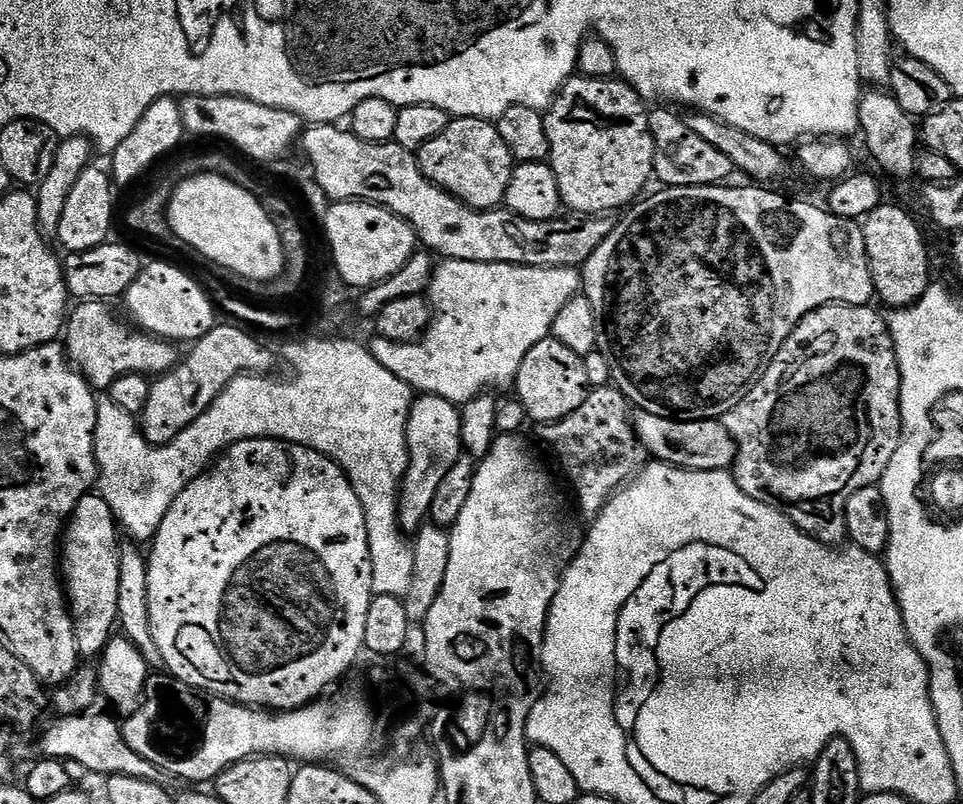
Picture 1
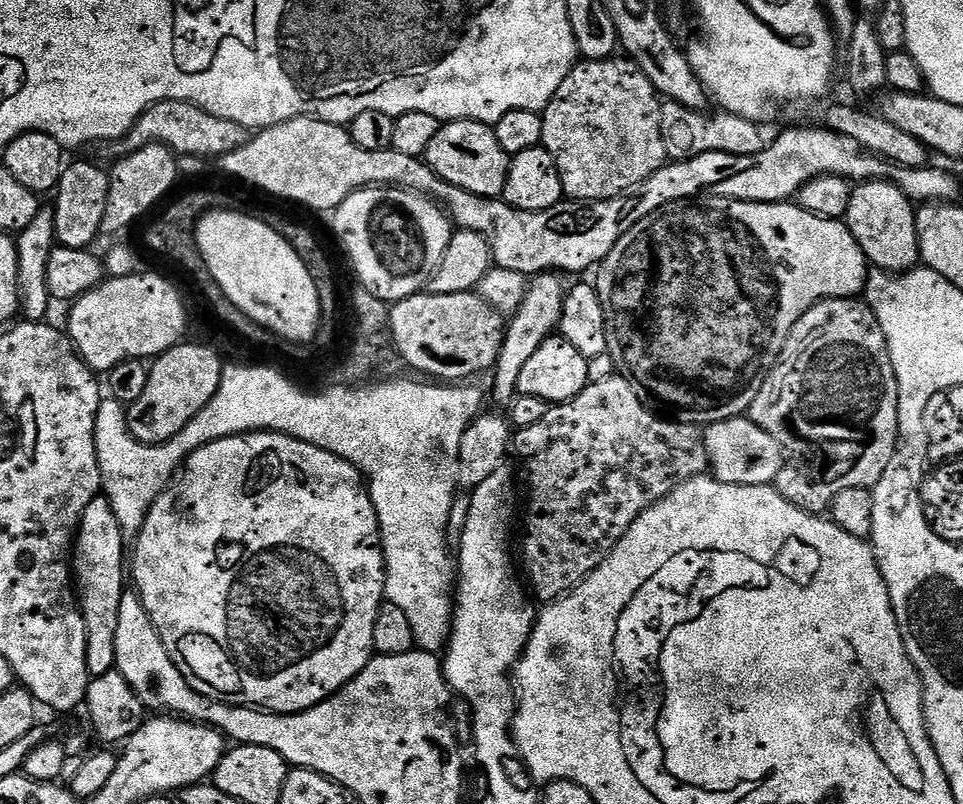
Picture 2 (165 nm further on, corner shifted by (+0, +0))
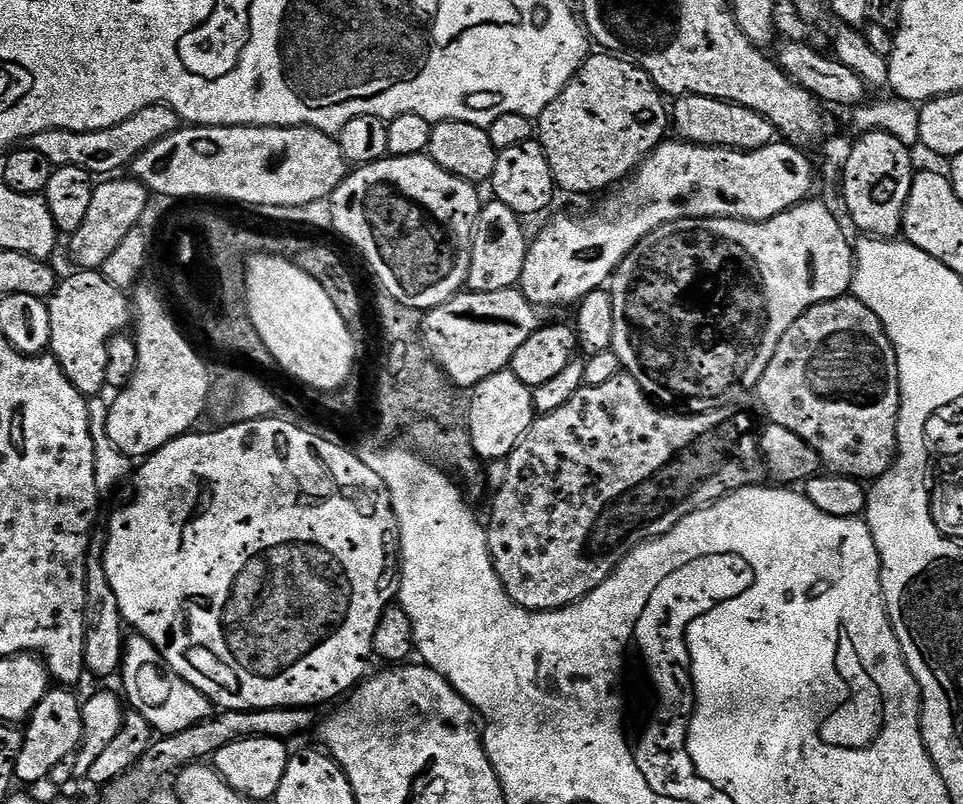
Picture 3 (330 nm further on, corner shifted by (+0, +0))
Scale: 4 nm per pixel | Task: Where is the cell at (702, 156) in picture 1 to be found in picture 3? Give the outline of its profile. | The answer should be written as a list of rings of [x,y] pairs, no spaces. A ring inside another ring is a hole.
[[[681,96],[673,104],[676,105],[671,105],[670,120],[674,125],[674,132],[676,128],[675,135],[690,144],[753,152],[773,143],[778,136],[775,126],[767,118],[746,106],[705,96]]]

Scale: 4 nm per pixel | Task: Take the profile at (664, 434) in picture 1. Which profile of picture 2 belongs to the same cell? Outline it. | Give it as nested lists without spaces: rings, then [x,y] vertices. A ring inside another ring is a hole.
[[[735,416],[707,425],[702,435],[711,475],[727,484],[771,485],[786,459],[786,453],[780,443],[770,434],[766,434],[766,430],[759,428],[753,420],[744,416]]]

